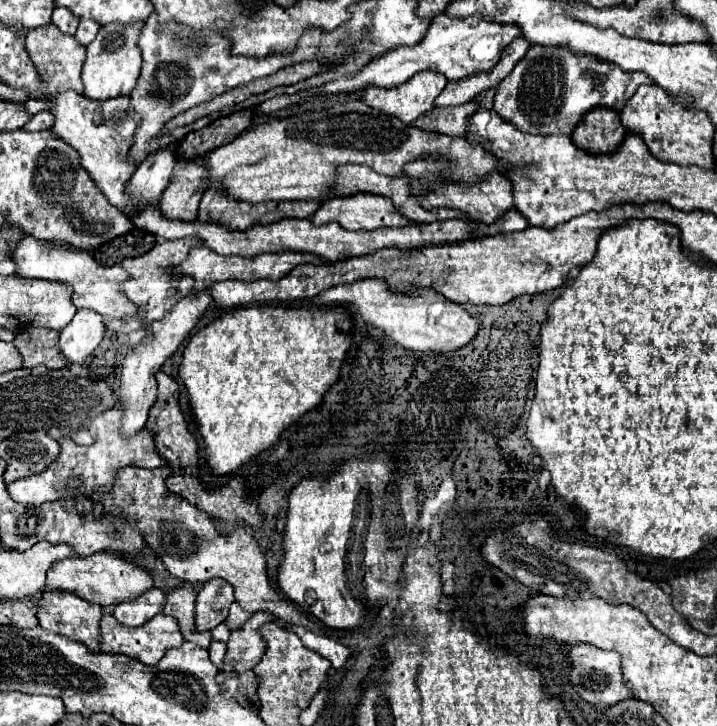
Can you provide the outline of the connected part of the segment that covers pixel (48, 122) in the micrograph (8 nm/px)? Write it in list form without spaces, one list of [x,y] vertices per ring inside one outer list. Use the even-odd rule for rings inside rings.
[[[38,112],[34,116],[30,116],[30,120],[24,124],[22,130],[28,130],[28,132],[34,132],[34,130],[46,130],[52,126],[52,114],[48,112]]]

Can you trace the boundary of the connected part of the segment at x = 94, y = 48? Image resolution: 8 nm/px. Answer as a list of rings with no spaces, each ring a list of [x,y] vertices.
[[[136,22],[130,26],[108,24],[108,26],[100,28],[94,42],[86,46],[86,60],[82,66],[82,84],[84,84],[86,98],[110,100],[110,98],[132,92],[136,78],[140,74],[140,64],[142,64],[140,50],[136,46],[140,30],[142,30],[142,22]]]

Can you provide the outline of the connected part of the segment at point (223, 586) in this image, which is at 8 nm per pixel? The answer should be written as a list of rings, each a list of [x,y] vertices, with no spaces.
[[[224,580],[206,582],[196,596],[196,622],[194,630],[212,630],[228,616],[228,608],[234,602],[234,590]]]

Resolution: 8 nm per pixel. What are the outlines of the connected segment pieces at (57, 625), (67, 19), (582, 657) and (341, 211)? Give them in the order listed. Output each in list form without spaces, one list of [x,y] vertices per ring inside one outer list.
[[[44,590],[36,616],[38,616],[38,622],[44,630],[48,630],[52,634],[62,634],[62,636],[76,640],[76,642],[82,642],[92,652],[100,652],[100,626],[98,626],[98,622],[102,618],[102,608],[98,604],[90,604],[70,592]]]
[[[56,8],[54,14],[52,14],[52,24],[56,28],[60,28],[64,34],[74,34],[76,28],[78,28],[78,18],[68,10],[68,8]]]
[[[572,646],[570,648],[570,656],[572,656],[572,674],[570,674],[570,682],[576,686],[576,690],[580,692],[580,696],[590,702],[596,704],[598,708],[606,708],[606,706],[614,706],[622,700],[634,698],[634,692],[624,684],[622,680],[622,666],[620,666],[620,654],[612,652],[612,650],[600,650],[596,646]]]
[[[356,194],[340,196],[324,202],[312,216],[314,224],[338,222],[348,230],[378,230],[378,228],[400,228],[416,224],[404,218],[386,196]]]

